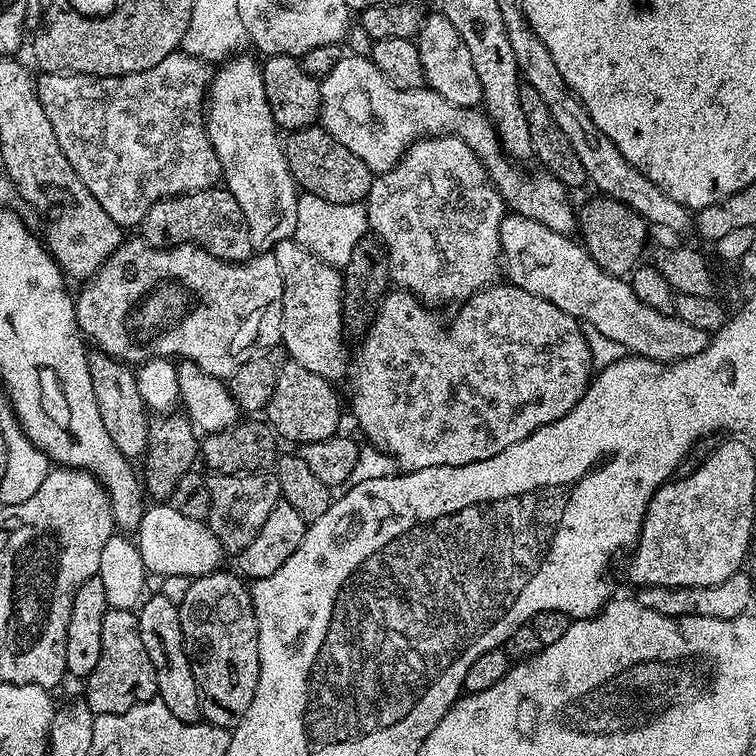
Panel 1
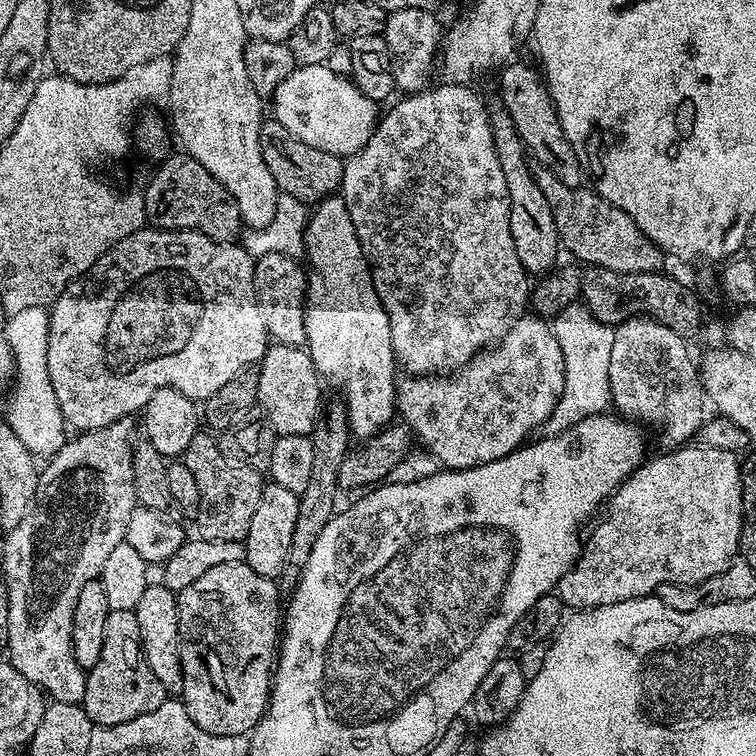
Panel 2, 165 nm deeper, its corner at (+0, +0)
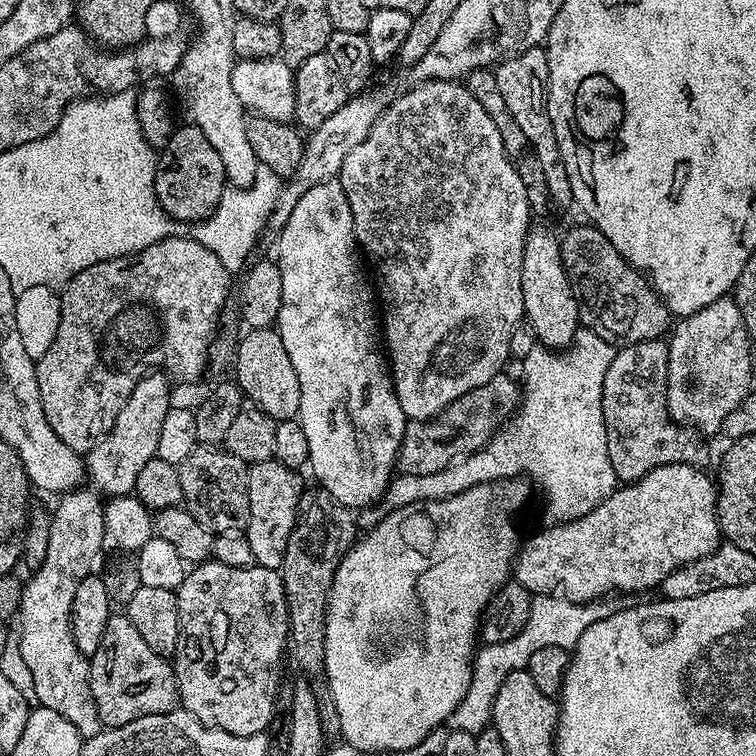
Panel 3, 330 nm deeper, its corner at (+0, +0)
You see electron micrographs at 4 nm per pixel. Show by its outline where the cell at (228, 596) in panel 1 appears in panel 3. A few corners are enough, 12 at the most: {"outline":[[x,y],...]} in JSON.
{"outline":[[197,563],[175,590],[176,690],[208,728],[267,733],[284,577]]}

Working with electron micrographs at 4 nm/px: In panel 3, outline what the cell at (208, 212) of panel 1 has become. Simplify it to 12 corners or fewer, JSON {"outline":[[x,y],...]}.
{"outline":[[191,122],[159,149],[154,194],[191,226],[215,212],[222,158]]}

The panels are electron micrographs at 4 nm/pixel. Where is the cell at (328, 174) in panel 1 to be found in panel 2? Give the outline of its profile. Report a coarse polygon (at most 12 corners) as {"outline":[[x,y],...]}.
{"outline":[[261,123],[266,166],[283,195],[319,202],[341,191],[345,161]]}

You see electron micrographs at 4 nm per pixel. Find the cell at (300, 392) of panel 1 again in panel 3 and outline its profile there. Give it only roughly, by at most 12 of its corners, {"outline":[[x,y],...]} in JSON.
{"outline":[[275,327],[248,328],[235,384],[272,420],[297,419],[302,390]]}

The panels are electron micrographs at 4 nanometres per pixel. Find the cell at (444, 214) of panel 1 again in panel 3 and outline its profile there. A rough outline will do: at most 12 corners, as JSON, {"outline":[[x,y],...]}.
{"outline":[[454,80],[342,162],[409,421],[501,375],[530,209]]}

